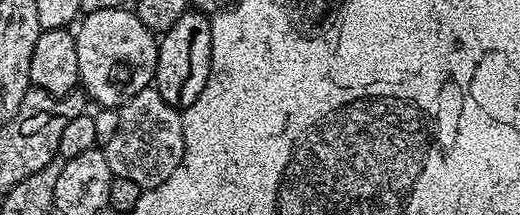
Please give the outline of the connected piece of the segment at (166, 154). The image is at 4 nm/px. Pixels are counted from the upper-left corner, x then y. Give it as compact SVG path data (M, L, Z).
M155 86L142 89L124 106L119 108L118 129L114 137L103 144L102 150L117 180L125 179L139 189L151 189L162 185L178 169L184 156L184 134L182 133L181 112L166 105L156 92Z

